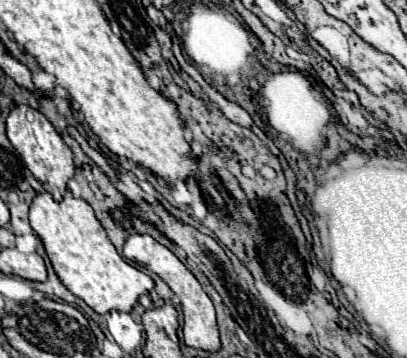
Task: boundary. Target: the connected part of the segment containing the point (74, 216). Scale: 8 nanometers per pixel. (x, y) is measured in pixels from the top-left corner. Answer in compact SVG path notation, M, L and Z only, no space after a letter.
M69 190L61 202L55 202L49 192L37 194L29 208L29 222L43 240L45 252L57 276L97 314L107 314L111 310L131 312L137 306L139 296L153 290L155 282L151 276L127 264L117 254L93 208L83 198L75 198Z

